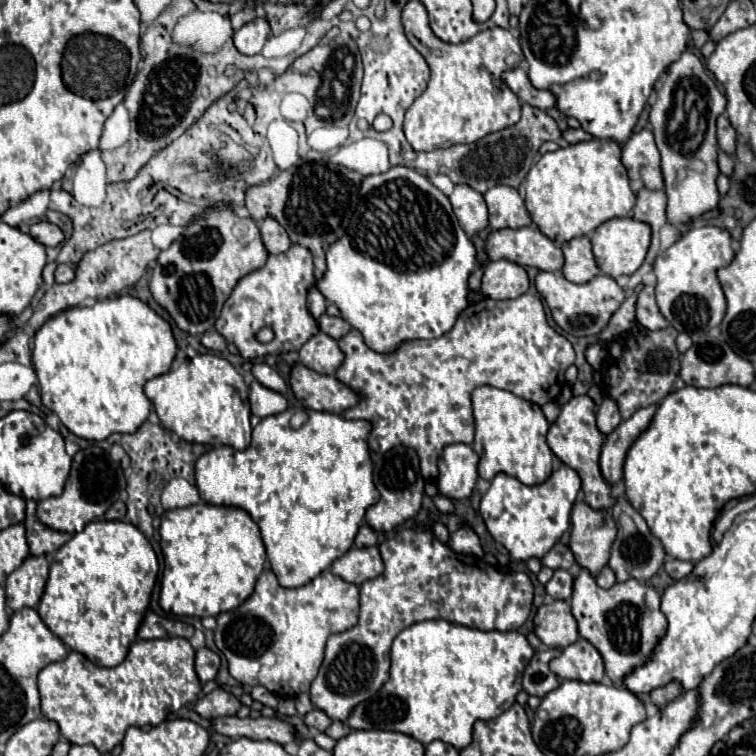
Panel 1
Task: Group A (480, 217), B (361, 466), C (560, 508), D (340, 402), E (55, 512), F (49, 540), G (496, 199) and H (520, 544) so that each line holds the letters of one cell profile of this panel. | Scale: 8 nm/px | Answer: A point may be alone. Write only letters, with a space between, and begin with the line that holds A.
A
B
C H
D
E
F
G

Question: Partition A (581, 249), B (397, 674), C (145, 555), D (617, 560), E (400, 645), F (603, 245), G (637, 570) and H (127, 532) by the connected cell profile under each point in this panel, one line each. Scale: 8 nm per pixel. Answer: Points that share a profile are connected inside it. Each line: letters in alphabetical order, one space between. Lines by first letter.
A
B E
C H
D G
F

